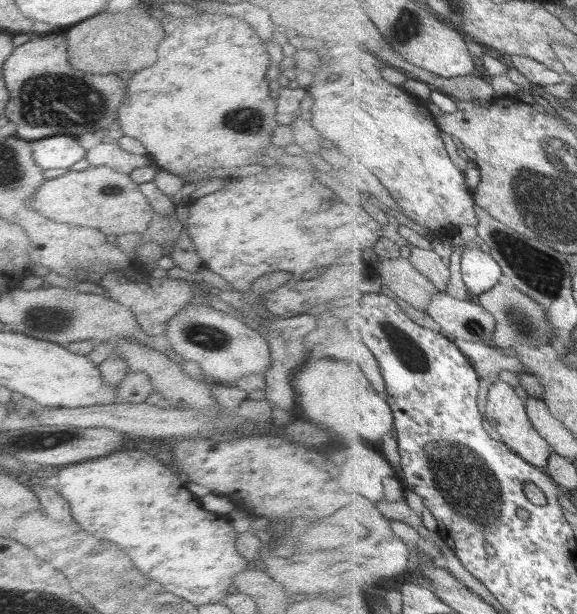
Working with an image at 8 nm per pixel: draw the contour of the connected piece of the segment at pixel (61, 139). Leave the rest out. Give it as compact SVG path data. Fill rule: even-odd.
M49 136L39 140L29 141L33 160L43 170L49 168L69 168L85 156L83 149L71 136Z

